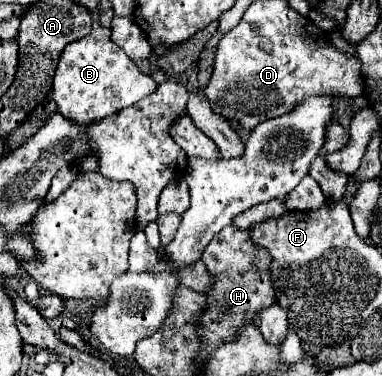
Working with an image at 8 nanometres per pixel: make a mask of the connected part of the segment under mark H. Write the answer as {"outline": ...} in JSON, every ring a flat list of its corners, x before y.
{"outline":[[228,225,206,247,202,261,216,277,212,291,206,293,208,309,204,311,202,323,198,327,198,335,202,339,200,355,206,357,210,351,214,351,214,347,218,347,218,343,226,343,234,339,234,333,242,327,244,319,250,319,250,315,256,317,260,309,270,307,276,299,274,299,274,287,270,275,270,265,272,265,270,253,264,247,254,247,250,239,250,231]]}

